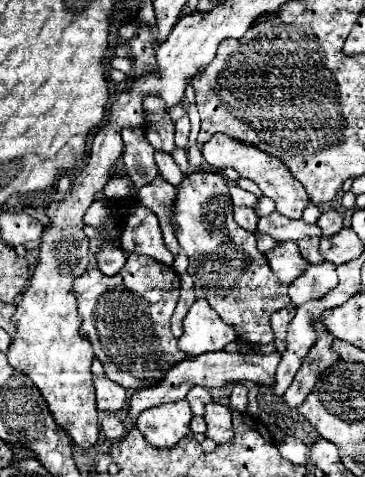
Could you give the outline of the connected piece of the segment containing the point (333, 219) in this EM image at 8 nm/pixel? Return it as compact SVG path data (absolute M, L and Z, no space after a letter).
M328 209L328 211L324 211L324 213L320 215L320 219L318 219L318 225L320 225L320 229L324 231L322 237L336 235L336 233L344 227L344 223L342 223L342 215L340 215L336 209Z

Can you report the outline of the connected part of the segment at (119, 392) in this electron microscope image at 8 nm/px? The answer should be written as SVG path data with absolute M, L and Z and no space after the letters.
M106 377L94 379L96 395L98 395L98 409L100 411L120 411L128 401L128 391Z

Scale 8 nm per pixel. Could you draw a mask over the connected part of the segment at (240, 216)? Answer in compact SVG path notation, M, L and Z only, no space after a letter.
M234 207L234 219L240 227L244 227L246 231L256 233L256 223L258 223L258 215L254 209L248 207Z

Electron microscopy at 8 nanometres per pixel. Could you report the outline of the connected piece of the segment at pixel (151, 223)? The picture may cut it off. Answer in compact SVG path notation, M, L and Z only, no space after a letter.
M134 205L132 213L128 213L122 243L128 253L144 253L164 265L172 265L174 261L172 253L164 245L158 217L142 205Z

